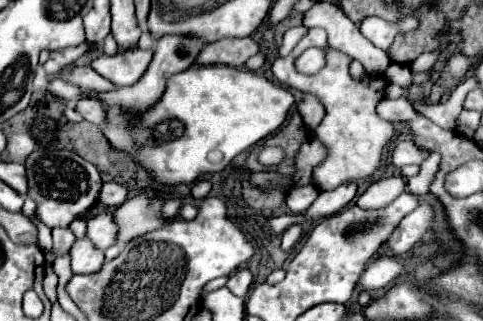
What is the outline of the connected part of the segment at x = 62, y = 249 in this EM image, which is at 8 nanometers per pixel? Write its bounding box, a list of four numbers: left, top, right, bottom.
[47,227,75,265]

